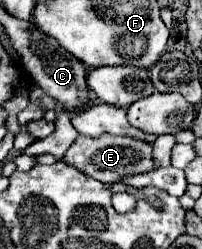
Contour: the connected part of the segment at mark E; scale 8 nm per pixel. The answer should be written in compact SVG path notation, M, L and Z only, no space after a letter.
M107 134L99 136L99 138L79 136L71 144L71 148L63 156L63 160L67 164L75 166L77 170L81 170L83 174L99 180L99 182L119 182L127 176L155 170L153 146L145 140L137 140L137 138L131 138L131 136L107 136Z

